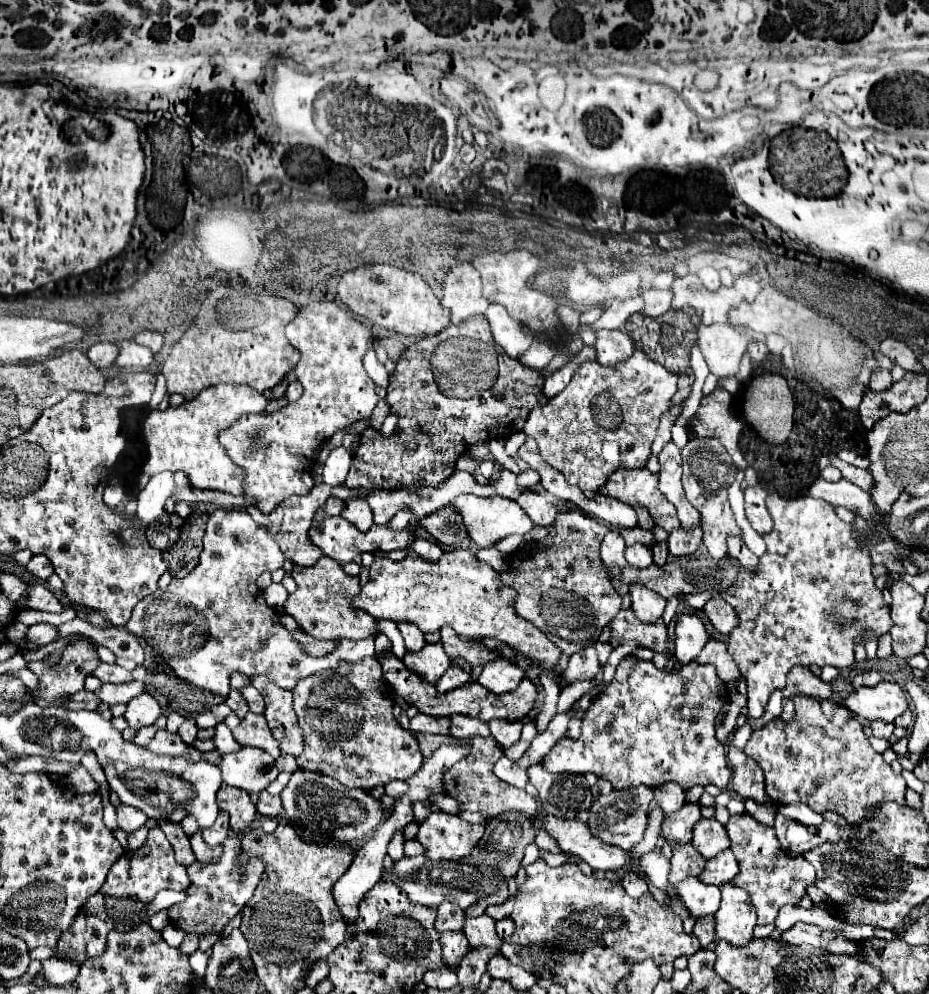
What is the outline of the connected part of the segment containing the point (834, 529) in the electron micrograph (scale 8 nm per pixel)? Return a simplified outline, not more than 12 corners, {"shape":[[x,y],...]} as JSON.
{"shape":[[766,498],[774,530],[720,598],[750,718],[790,666],[854,664],[894,626],[832,504]]}

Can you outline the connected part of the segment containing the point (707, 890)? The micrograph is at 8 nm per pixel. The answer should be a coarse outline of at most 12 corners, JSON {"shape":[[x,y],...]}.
{"shape":[[686,878],[678,886],[678,898],[690,916],[716,914],[720,886]]}

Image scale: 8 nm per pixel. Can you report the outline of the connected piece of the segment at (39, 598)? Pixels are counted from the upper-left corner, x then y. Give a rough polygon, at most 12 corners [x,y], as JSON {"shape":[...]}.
{"shape":[[28,584],[26,608],[56,612],[64,604],[42,584]]}

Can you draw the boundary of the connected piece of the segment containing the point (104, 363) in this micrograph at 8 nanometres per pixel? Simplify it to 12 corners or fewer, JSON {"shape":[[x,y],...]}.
{"shape":[[98,342],[86,354],[104,370],[118,358],[118,346]]}

